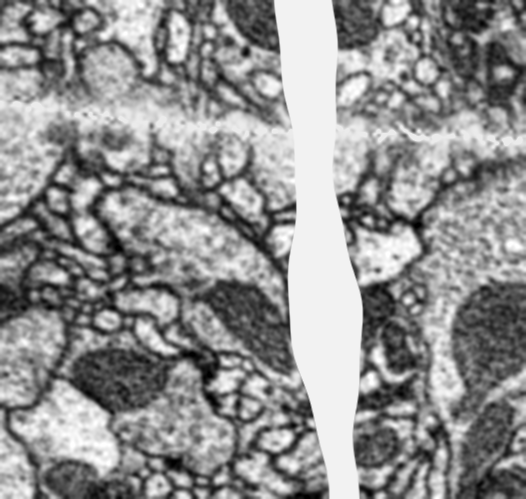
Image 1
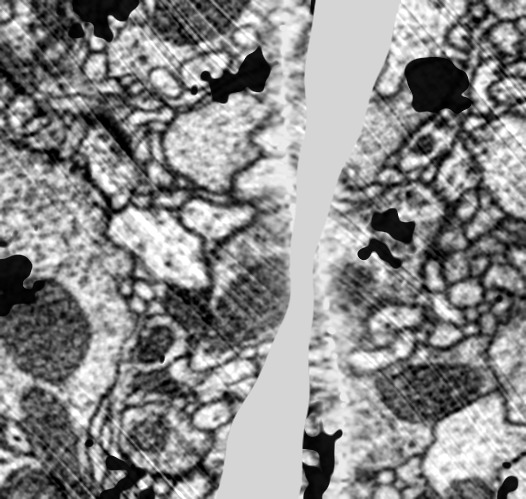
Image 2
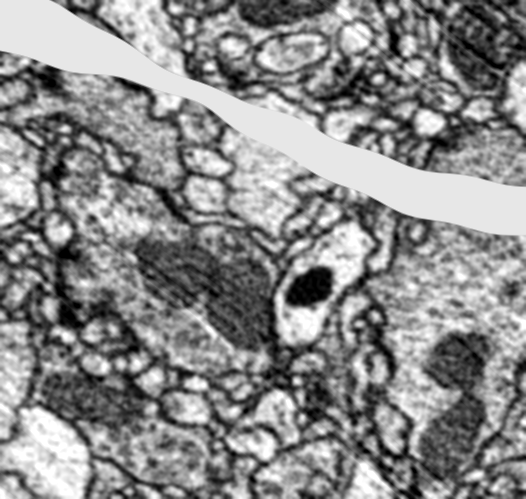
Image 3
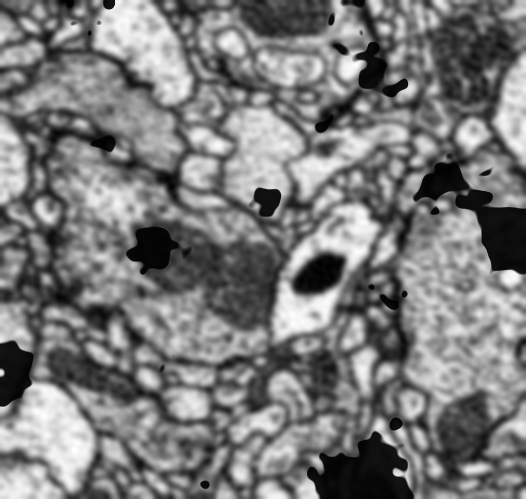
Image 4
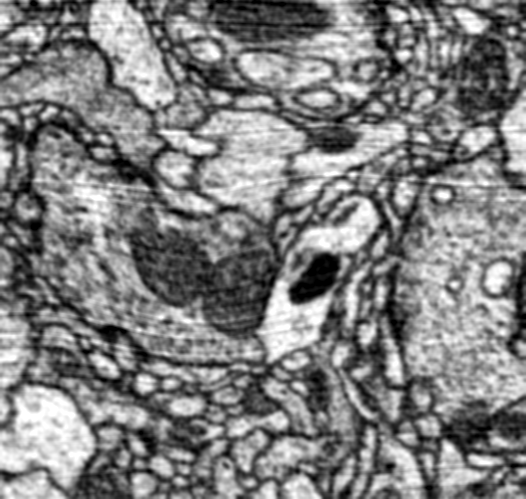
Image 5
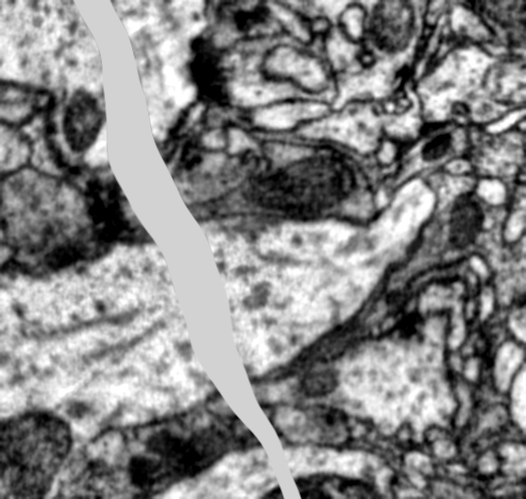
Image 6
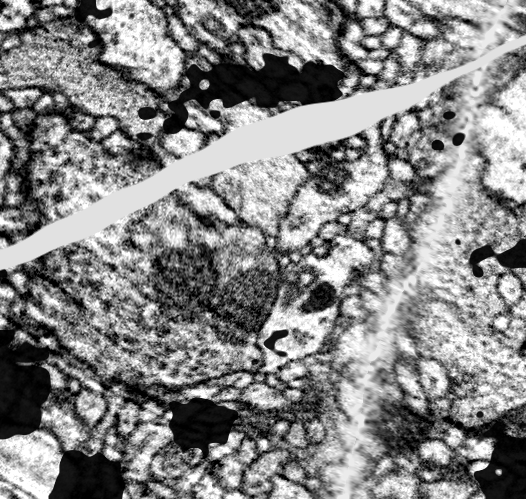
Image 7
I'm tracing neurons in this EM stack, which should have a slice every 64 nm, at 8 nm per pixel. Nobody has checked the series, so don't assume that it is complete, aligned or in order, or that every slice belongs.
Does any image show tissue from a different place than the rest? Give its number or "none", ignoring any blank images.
6

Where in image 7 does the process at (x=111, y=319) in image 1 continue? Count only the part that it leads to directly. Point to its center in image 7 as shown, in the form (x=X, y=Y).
(x=91, y=409)

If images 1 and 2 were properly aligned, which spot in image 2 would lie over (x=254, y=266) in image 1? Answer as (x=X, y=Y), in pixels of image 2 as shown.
(x=250, y=252)

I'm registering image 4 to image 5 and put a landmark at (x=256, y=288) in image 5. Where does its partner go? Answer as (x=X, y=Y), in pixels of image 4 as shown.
(x=260, y=273)

